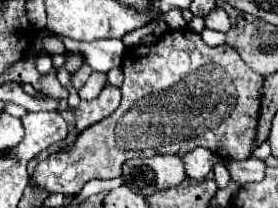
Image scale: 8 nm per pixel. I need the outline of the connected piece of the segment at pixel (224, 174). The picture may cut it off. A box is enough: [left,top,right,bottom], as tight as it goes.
[213,164,229,190]

